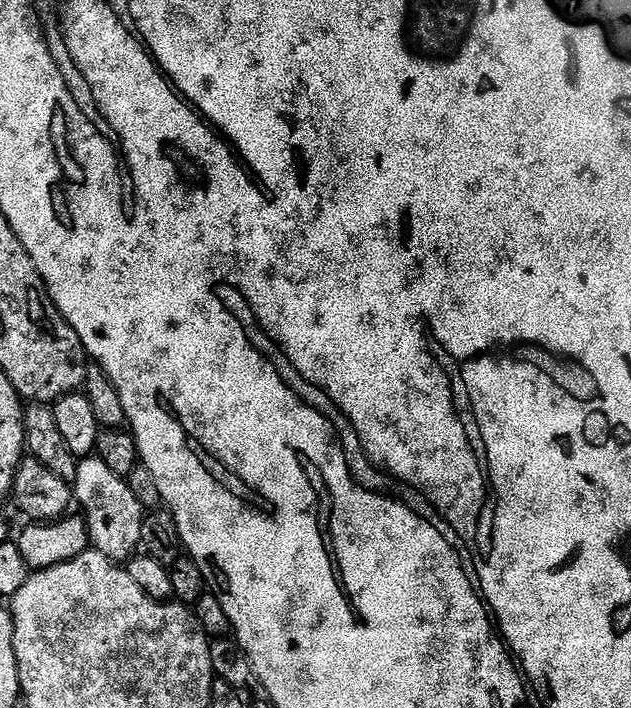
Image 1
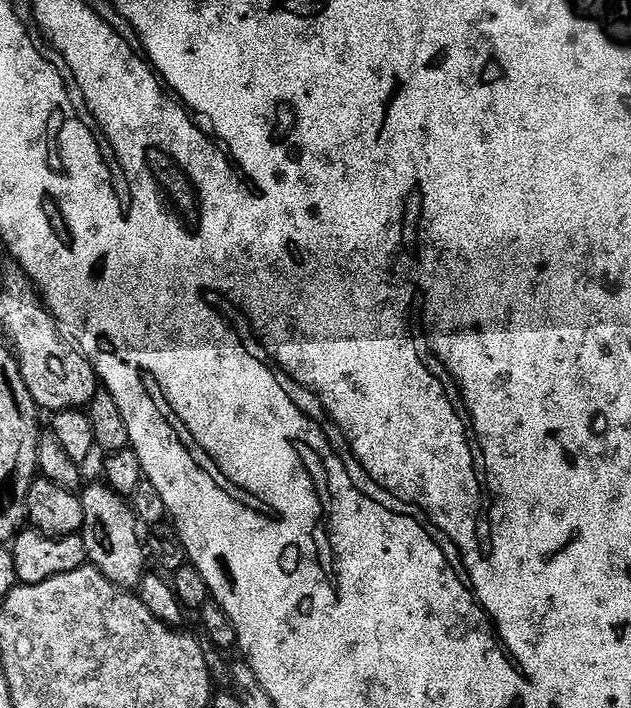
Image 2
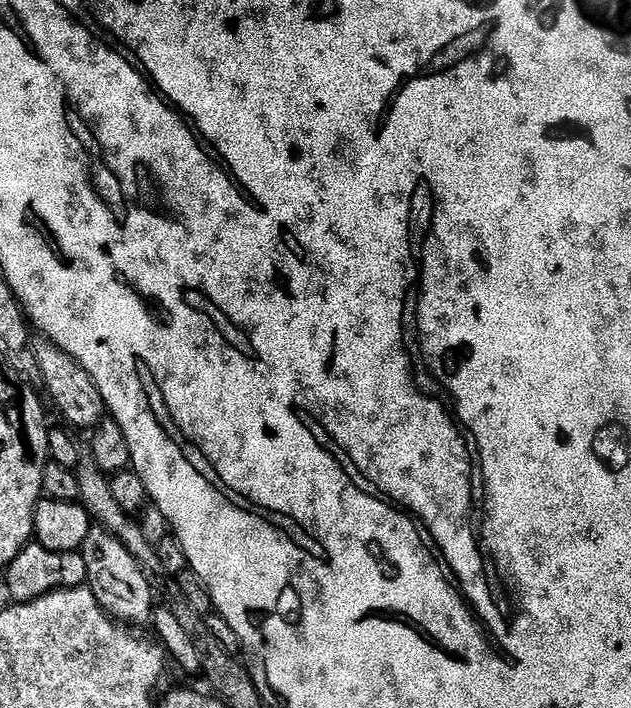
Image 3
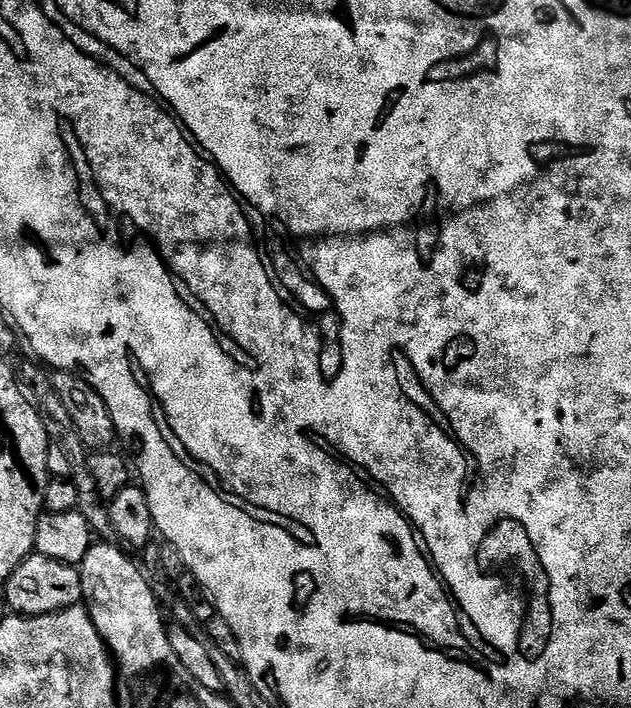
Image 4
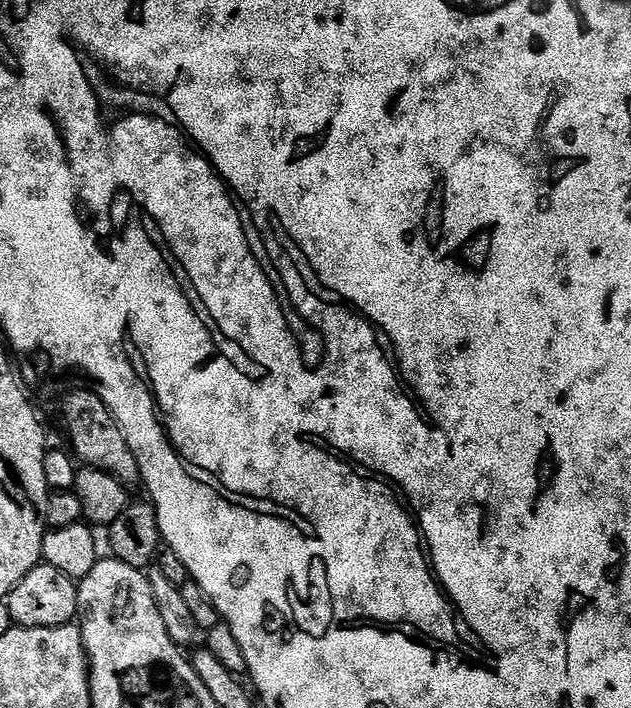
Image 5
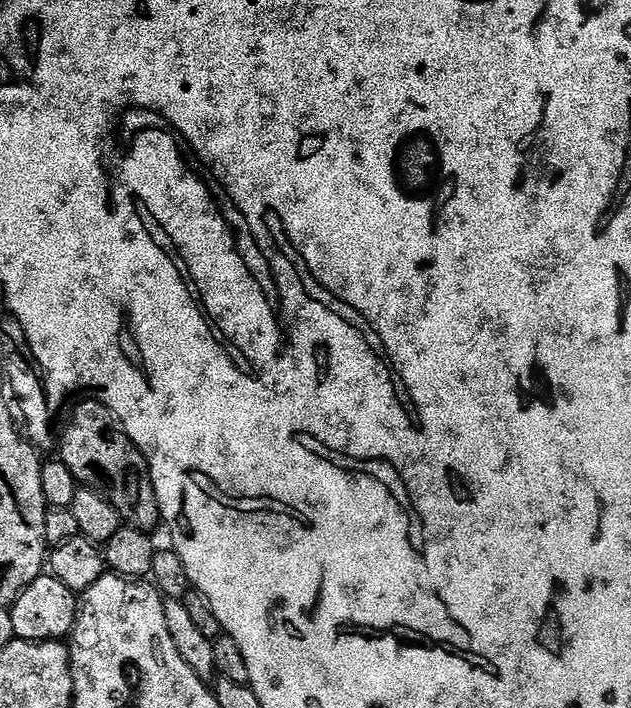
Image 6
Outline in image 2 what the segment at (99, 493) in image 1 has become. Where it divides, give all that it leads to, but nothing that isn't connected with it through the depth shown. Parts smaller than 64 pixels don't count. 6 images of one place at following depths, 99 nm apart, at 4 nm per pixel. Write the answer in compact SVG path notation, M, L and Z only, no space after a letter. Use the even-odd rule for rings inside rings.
M103 482L87 488L88 485L79 493L79 498L84 507L82 535L86 542L88 564L97 568L111 584L119 588L139 589L140 579L146 574L146 561L142 532L139 532L141 529L136 515L132 513L131 503Z

